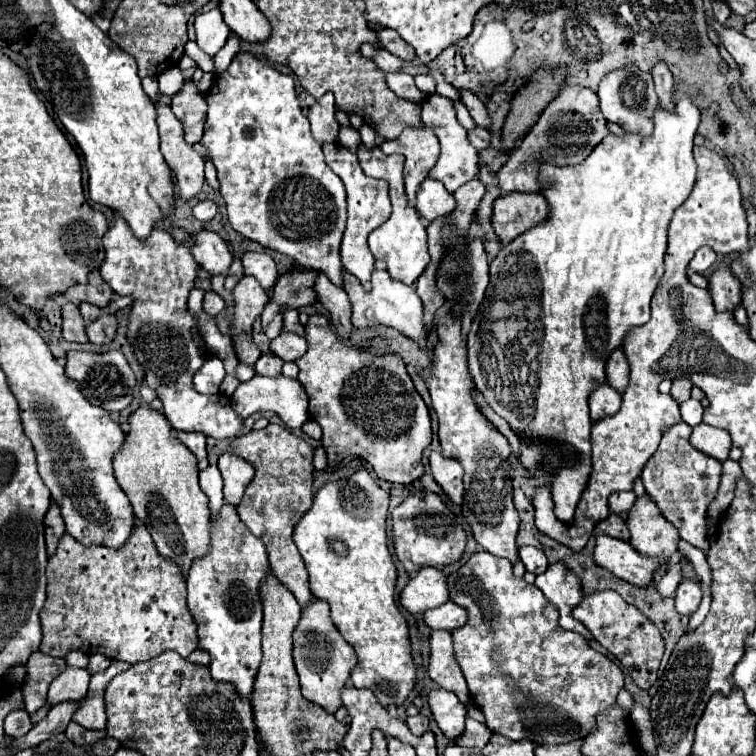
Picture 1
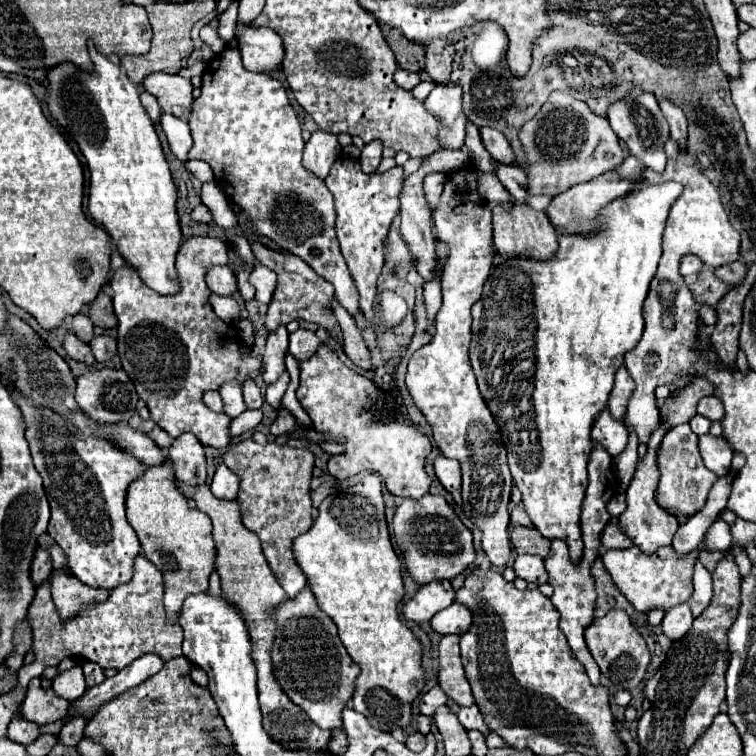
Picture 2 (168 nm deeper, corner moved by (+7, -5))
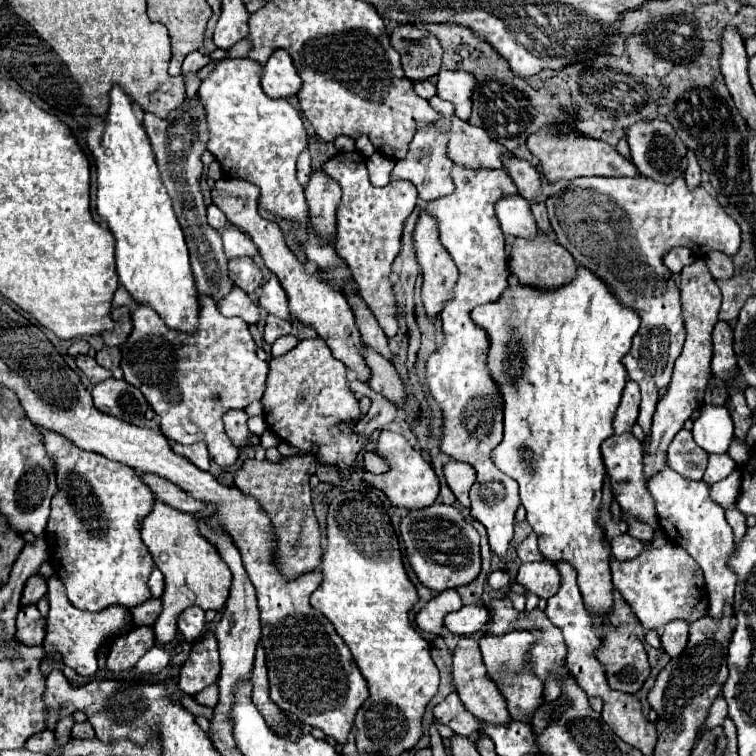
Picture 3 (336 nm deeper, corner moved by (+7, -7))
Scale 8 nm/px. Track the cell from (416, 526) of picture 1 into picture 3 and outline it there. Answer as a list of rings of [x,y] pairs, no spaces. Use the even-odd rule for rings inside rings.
[[[436,502],[422,510],[410,510],[400,524],[400,534],[406,544],[406,556],[418,576],[418,580],[434,592],[460,588],[476,580],[480,574],[480,536],[462,520],[462,514],[454,506]]]

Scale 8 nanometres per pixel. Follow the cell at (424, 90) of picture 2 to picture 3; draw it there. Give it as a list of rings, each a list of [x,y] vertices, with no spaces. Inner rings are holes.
[[[434,96],[430,100],[430,106],[440,114],[440,120],[436,120],[436,124],[424,124],[424,128],[416,130],[416,136],[412,138],[412,142],[408,144],[408,154],[404,160],[396,160],[396,166],[390,174],[392,180],[408,180],[416,186],[420,200],[430,202],[430,200],[438,200],[442,196],[448,196],[454,192],[454,182],[450,176],[450,170],[454,166],[454,162],[448,158],[446,148],[448,148],[448,130],[450,130],[450,120],[454,116],[454,106],[438,96]]]

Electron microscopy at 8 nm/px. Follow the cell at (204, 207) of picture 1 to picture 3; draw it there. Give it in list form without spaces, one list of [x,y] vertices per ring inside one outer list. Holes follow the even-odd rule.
[[[212,204],[212,206],[208,206],[208,222],[210,222],[210,226],[212,226],[212,228],[216,228],[216,230],[222,230],[222,228],[228,224],[226,216],[222,214],[222,210],[220,210],[220,208],[216,208],[214,204]]]

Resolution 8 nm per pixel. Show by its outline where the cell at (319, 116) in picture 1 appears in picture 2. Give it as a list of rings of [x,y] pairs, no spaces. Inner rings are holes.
[[[318,128],[316,132],[312,132],[310,140],[304,146],[304,166],[312,170],[318,178],[326,178],[338,154],[340,154],[338,136],[334,132]]]

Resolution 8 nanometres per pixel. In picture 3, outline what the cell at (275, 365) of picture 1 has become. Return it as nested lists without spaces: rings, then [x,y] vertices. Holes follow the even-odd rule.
[[[268,314],[268,316],[266,316],[264,340],[266,340],[268,344],[272,344],[272,342],[276,342],[280,336],[288,336],[288,334],[290,334],[290,330],[292,330],[292,324],[290,324],[290,322],[280,320],[280,318],[276,318],[276,316]]]

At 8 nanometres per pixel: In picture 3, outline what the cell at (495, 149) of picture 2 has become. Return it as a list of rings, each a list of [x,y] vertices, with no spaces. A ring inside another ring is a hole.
[[[506,156],[504,168],[510,174],[510,178],[516,182],[522,198],[526,198],[528,202],[546,202],[548,200],[548,196],[542,190],[540,174],[536,172],[536,168],[532,164],[528,164],[526,160],[520,160],[516,156]]]

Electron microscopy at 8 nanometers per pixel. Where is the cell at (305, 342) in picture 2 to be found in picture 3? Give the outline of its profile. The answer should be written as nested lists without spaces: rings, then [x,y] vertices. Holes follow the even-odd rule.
[[[302,340],[288,354],[270,360],[262,406],[268,430],[294,446],[300,456],[310,454],[312,446],[316,446],[318,462],[336,466],[340,476],[348,478],[360,468],[358,456],[370,442],[366,436],[354,434],[354,426],[362,418],[360,400],[348,386],[346,366],[334,360],[324,340]]]

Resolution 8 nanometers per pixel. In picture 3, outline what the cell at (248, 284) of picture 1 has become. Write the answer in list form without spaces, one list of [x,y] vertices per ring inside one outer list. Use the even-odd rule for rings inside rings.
[[[232,258],[228,264],[228,272],[230,280],[246,294],[254,294],[262,284],[262,270],[254,264],[252,258]]]

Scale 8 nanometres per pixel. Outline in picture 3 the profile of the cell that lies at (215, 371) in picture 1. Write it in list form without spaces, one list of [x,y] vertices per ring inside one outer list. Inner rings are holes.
[[[232,410],[224,414],[224,426],[226,426],[226,434],[232,440],[232,444],[242,450],[246,446],[250,446],[250,430],[248,430],[248,414],[244,410]]]

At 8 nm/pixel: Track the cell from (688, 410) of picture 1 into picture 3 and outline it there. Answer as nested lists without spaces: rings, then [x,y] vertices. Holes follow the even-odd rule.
[[[704,404],[700,408],[700,416],[694,420],[694,442],[704,448],[710,454],[726,454],[732,440],[734,440],[734,424],[730,418],[730,412],[726,406],[714,406],[714,404]]]

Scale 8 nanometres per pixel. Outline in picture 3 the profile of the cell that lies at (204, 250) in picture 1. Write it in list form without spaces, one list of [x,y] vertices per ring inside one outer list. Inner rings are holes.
[[[232,288],[232,292],[226,296],[226,300],[220,300],[220,312],[224,316],[242,318],[246,324],[258,324],[262,320],[260,308],[240,288]]]

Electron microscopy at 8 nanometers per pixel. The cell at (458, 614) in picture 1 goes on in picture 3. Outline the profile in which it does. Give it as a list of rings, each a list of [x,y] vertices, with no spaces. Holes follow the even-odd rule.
[[[470,604],[462,606],[458,612],[452,612],[446,616],[446,628],[454,634],[474,634],[484,628],[484,624],[490,620],[490,612],[484,604]]]

